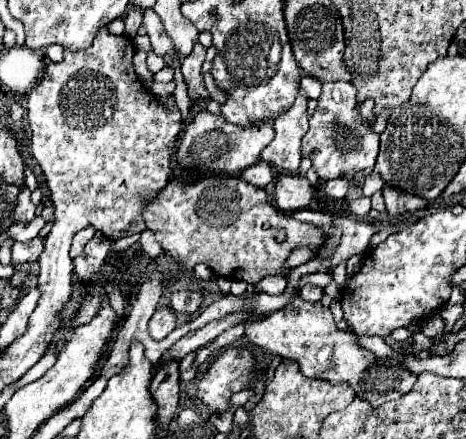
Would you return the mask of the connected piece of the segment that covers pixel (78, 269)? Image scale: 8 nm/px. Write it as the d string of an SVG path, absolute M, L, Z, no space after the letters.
M92 238L84 252L73 259L74 272L83 280L94 278L94 274L104 264L104 258L110 252L110 240L108 238Z

